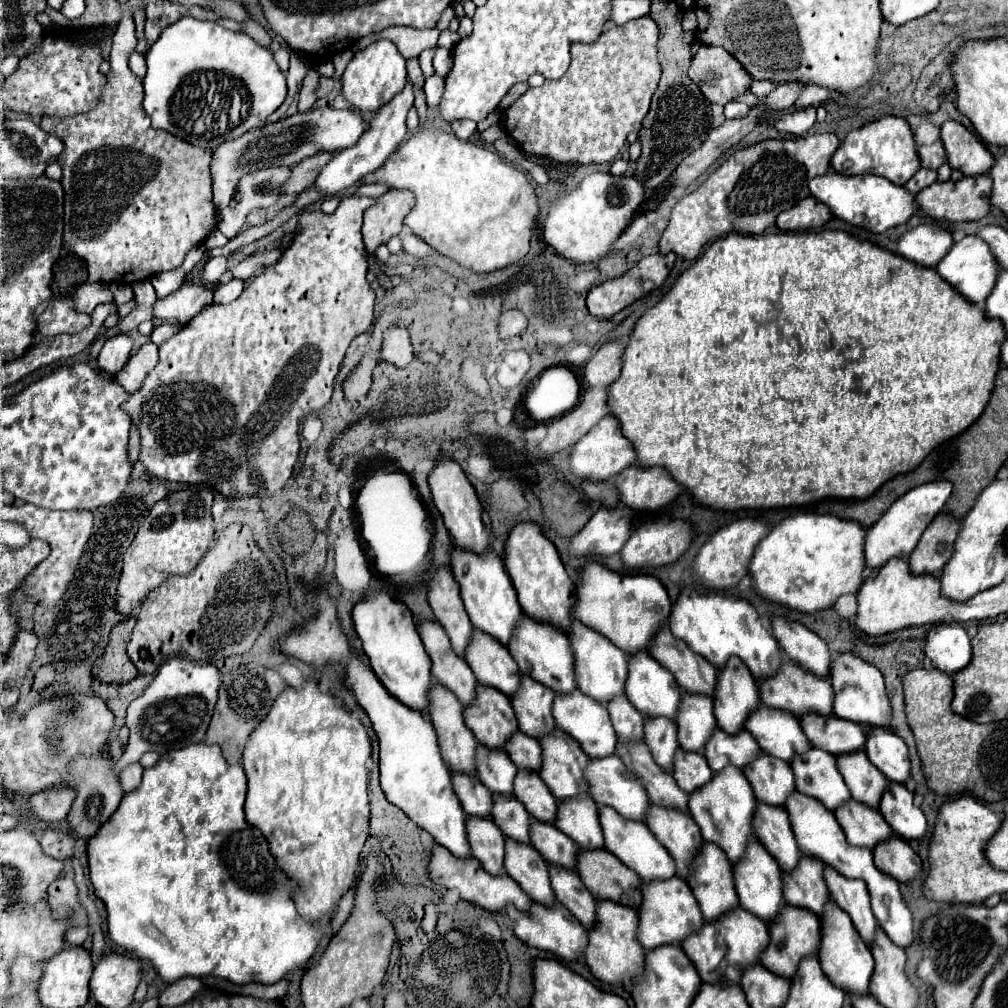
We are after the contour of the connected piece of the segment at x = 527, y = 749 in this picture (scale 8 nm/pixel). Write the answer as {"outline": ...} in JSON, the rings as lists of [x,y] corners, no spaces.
{"outline":[[[519,732],[519,736],[515,736],[511,744],[507,744],[507,754],[517,768],[541,772],[543,764],[541,744],[537,740],[531,740],[529,736],[523,736],[523,732]]]}

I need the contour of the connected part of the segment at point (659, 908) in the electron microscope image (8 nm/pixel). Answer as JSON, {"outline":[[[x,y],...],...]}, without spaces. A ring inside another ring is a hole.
{"outline":[[[655,880],[655,884],[643,886],[643,912],[639,914],[639,942],[645,950],[655,950],[659,946],[681,946],[685,938],[699,932],[705,924],[701,908],[687,884],[683,880]]]}

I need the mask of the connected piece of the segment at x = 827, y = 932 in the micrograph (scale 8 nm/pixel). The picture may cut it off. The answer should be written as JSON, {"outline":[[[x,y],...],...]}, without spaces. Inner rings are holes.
{"outline":[[[835,904],[835,912],[831,912],[831,920],[823,924],[823,948],[819,948],[819,962],[829,980],[847,994],[865,996],[869,994],[869,980],[873,976],[873,956],[871,950],[863,944],[849,916]]]}

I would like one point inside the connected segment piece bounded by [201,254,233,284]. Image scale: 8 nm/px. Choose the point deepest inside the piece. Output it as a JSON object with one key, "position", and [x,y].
{"position":[215,268]}

